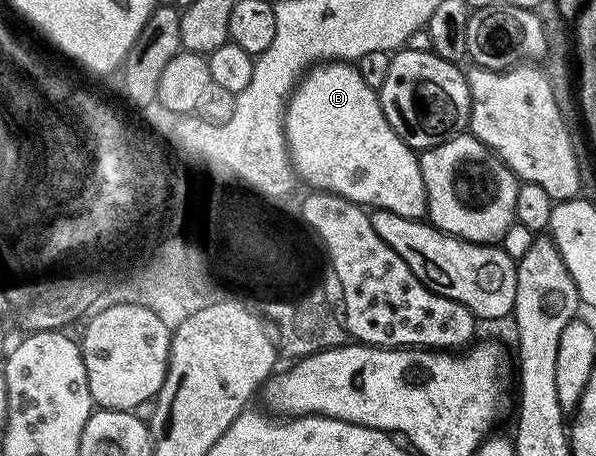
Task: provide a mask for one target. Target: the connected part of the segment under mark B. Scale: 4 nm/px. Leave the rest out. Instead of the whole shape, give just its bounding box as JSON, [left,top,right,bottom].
[285,61,429,218]

